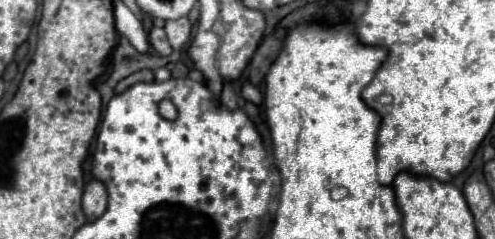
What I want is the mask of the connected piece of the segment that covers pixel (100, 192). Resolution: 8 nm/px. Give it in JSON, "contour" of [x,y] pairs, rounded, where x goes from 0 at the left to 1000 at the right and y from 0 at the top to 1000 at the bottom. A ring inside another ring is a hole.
{"contour":[[[190,745],[186,762],[174,770],[164,833],[164,862],[170,870],[170,895],[174,895],[174,912],[182,929],[202,912],[214,887],[218,812],[214,812],[214,787],[210,787],[210,770],[202,753]]]}

